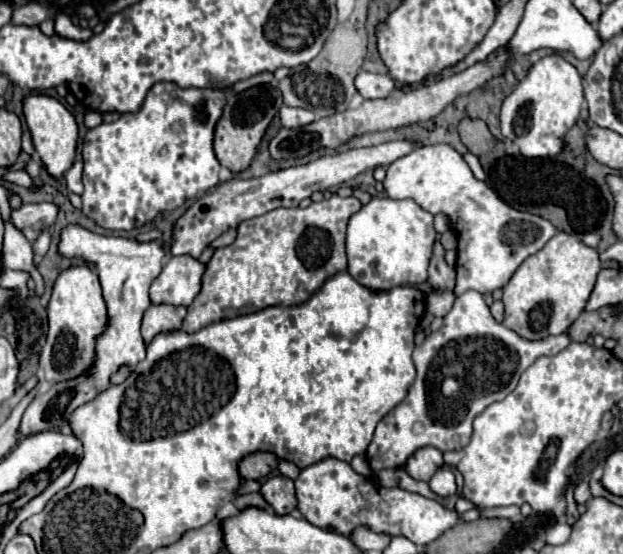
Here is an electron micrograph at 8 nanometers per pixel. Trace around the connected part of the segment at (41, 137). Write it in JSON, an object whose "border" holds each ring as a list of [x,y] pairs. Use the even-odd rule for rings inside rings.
{"border":[[[47,95],[27,97],[23,103],[23,113],[25,113],[27,127],[31,131],[31,137],[33,137],[35,151],[41,157],[43,167],[47,169],[51,177],[55,179],[63,177],[71,169],[75,161],[75,151],[77,151],[77,123],[73,115],[57,99],[47,97]]]}

